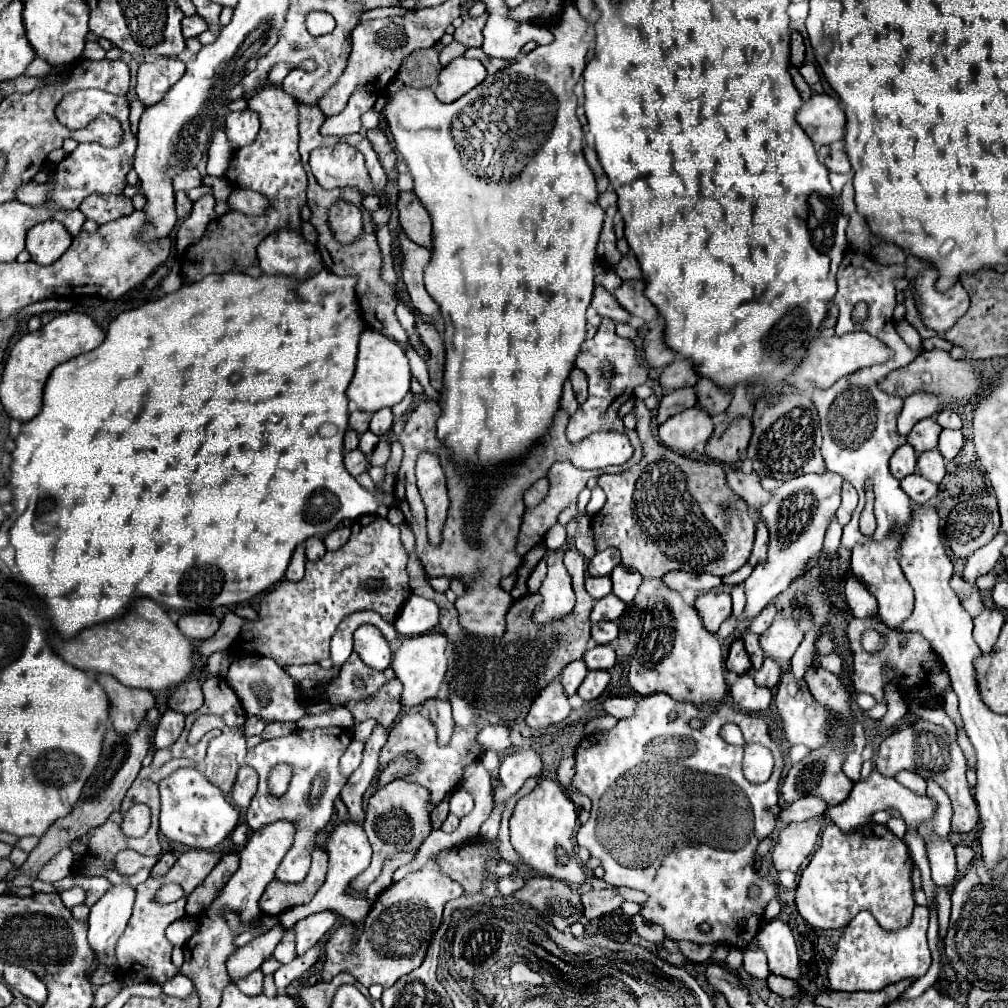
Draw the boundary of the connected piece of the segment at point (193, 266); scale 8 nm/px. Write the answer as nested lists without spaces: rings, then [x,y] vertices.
[[[266,85],[266,89],[258,89],[250,99],[248,99],[248,107],[252,111],[256,111],[260,115],[262,127],[258,131],[258,137],[252,145],[238,149],[232,159],[230,165],[226,169],[226,179],[230,183],[230,187],[240,187],[240,189],[252,189],[258,191],[260,195],[264,195],[268,199],[268,209],[262,215],[250,217],[246,213],[240,211],[228,211],[226,215],[214,219],[208,225],[208,231],[204,233],[202,241],[194,247],[188,249],[188,253],[184,255],[184,265],[182,265],[182,273],[186,279],[190,281],[200,281],[204,275],[210,273],[224,273],[230,271],[232,263],[236,261],[236,265],[240,267],[250,267],[256,265],[256,247],[258,243],[268,235],[274,233],[278,229],[300,229],[300,207],[306,203],[306,173],[302,169],[300,163],[300,153],[298,153],[298,109],[296,109],[296,99],[290,97],[288,93],[284,93],[280,87],[276,85]]]

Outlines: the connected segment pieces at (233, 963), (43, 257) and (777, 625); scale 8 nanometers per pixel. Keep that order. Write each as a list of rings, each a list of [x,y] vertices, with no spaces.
[[[274,927],[266,935],[256,937],[248,945],[240,947],[226,961],[226,969],[228,969],[228,975],[232,977],[232,981],[237,983],[240,979],[246,977],[248,973],[256,971],[274,953],[276,945],[280,943],[280,937],[282,937],[282,929],[280,927]]]
[[[48,219],[44,223],[34,225],[26,235],[26,251],[32,255],[32,261],[40,265],[54,263],[68,251],[70,243],[72,235],[56,219]]]
[[[778,619],[770,625],[766,633],[760,635],[760,647],[764,653],[776,661],[790,661],[798,645],[804,639],[804,631],[794,619]]]

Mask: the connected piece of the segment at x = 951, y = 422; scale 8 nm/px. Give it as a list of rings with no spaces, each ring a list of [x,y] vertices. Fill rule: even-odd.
[[[942,409],[936,417],[936,421],[946,427],[946,429],[960,429],[962,427],[962,419],[954,409]]]

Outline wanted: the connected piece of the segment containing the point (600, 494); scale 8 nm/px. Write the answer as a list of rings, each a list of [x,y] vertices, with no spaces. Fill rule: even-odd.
[[[596,486],[591,491],[591,499],[586,507],[587,514],[590,516],[594,516],[602,509],[602,507],[605,505],[605,502],[606,495],[604,491],[599,486]]]

